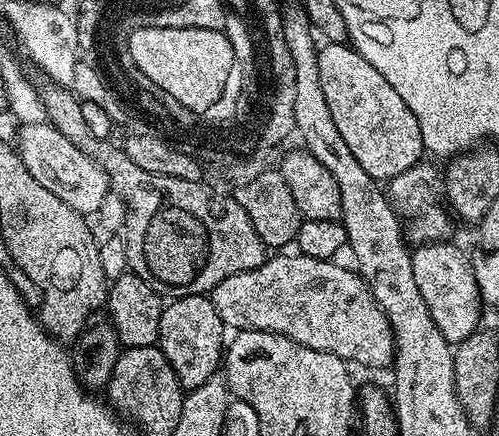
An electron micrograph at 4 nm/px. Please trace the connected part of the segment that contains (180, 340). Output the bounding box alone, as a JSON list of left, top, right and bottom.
[158,294,227,391]

